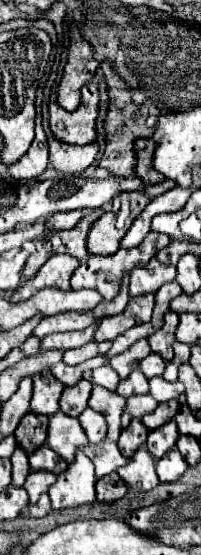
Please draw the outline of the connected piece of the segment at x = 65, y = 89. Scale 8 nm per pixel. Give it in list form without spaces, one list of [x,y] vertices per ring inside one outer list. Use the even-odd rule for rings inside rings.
[[[73,31],[71,47],[69,47],[69,61],[65,65],[65,73],[59,85],[59,105],[67,111],[75,111],[81,103],[81,87],[89,83],[97,71],[99,63],[93,57],[93,47]]]

